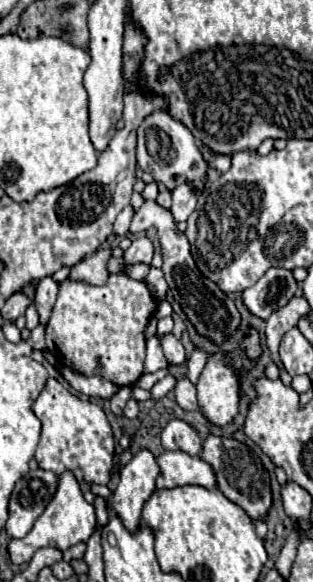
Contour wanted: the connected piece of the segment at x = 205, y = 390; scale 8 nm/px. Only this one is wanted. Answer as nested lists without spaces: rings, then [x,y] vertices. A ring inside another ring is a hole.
[[[219,354],[211,356],[207,360],[207,366],[201,372],[201,376],[199,376],[199,382],[197,382],[197,402],[199,402],[201,414],[215,426],[225,426],[225,424],[229,424],[237,416],[237,410],[239,410],[239,378],[227,366],[225,358],[221,358]]]

